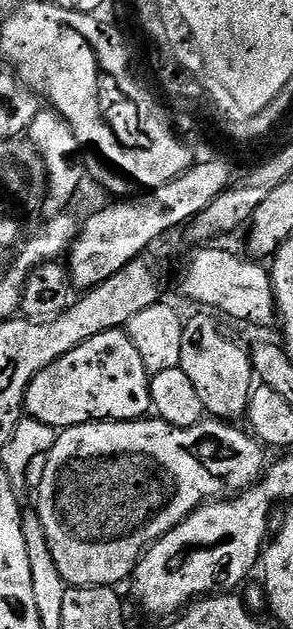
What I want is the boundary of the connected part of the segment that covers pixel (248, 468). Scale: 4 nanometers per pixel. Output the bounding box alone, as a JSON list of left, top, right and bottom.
[35,419,267,589]

